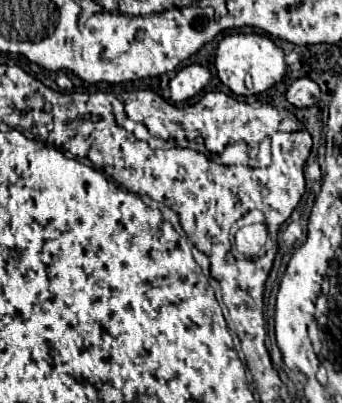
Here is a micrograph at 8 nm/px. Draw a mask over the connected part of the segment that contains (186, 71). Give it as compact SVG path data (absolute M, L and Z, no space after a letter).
M187 65L187 67L183 67L169 81L171 99L175 103L179 103L179 101L187 101L187 99L195 97L199 91L205 89L209 79L211 79L211 73L205 67L201 67L201 65Z

